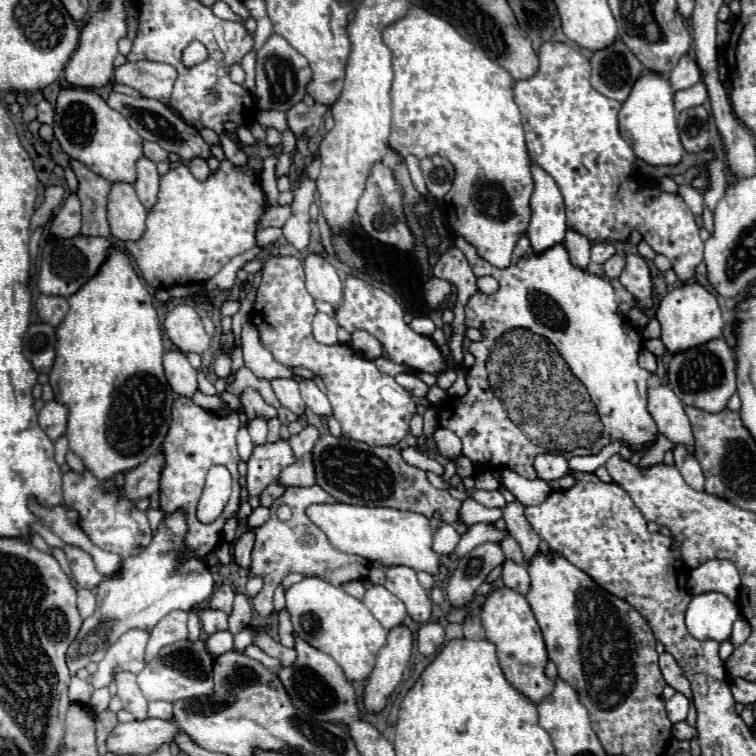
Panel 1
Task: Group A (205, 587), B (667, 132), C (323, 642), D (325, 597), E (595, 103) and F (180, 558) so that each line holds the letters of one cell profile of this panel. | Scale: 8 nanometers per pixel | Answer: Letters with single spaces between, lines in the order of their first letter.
A F
B
C D
E

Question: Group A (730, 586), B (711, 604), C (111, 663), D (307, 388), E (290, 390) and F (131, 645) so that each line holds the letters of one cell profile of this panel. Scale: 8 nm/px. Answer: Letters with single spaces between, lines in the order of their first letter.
A
B
C F
D
E

